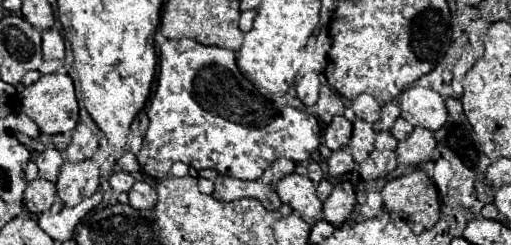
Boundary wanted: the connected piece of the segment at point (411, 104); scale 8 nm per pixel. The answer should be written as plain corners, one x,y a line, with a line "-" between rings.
411,85
399,95
401,115
411,125
421,125
425,129
439,129
447,119
447,107
441,93
431,87

